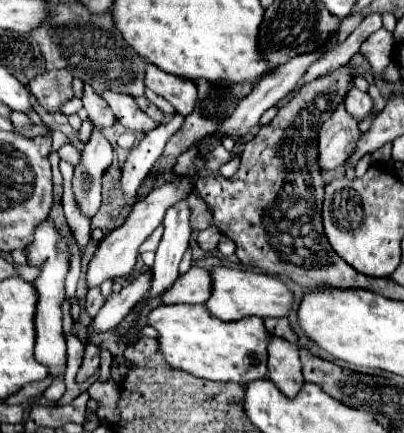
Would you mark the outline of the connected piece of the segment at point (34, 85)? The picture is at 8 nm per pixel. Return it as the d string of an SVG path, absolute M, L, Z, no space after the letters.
M45 71L29 81L29 91L47 111L59 111L65 105L65 101L73 97L71 79L73 77L69 75L69 71Z

